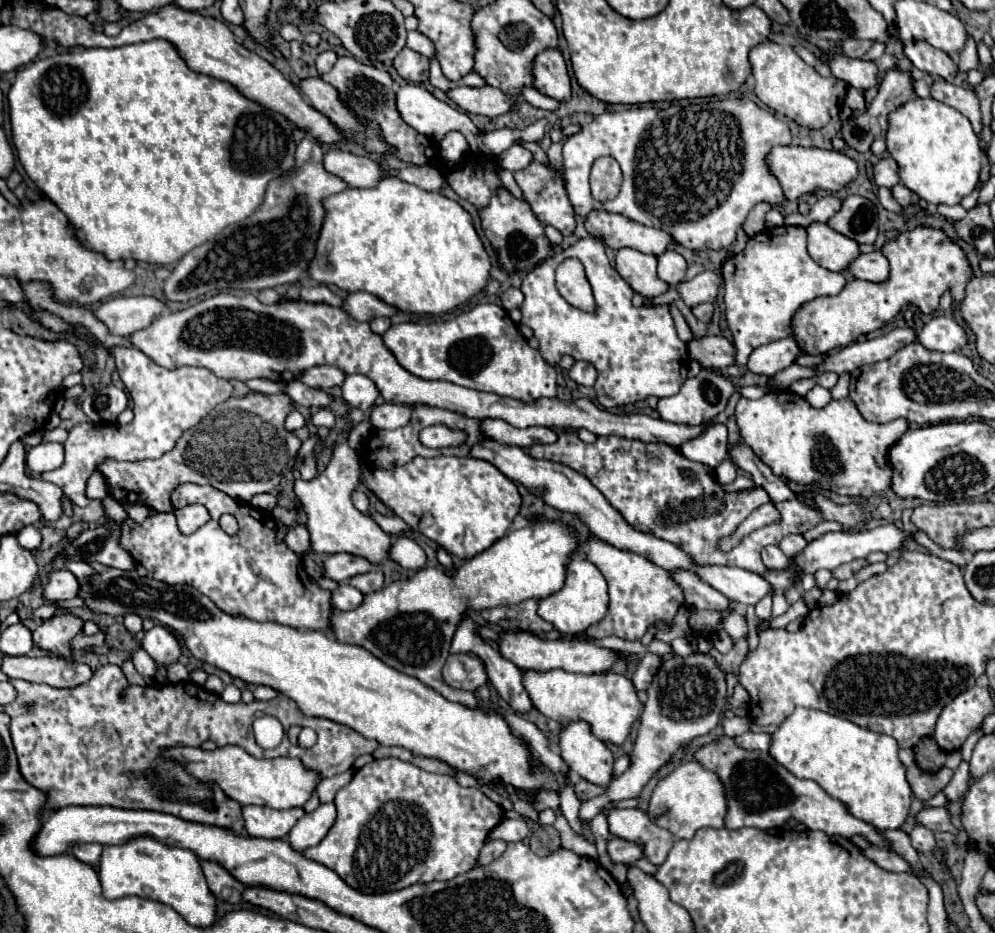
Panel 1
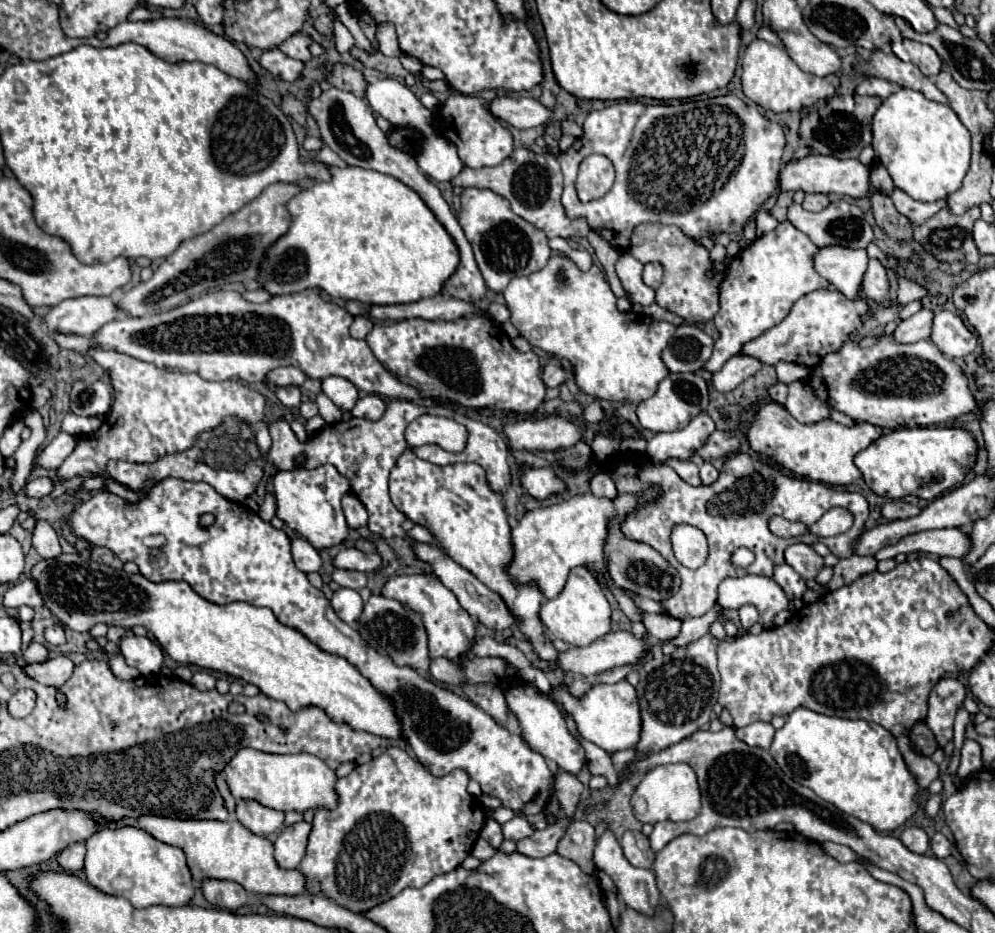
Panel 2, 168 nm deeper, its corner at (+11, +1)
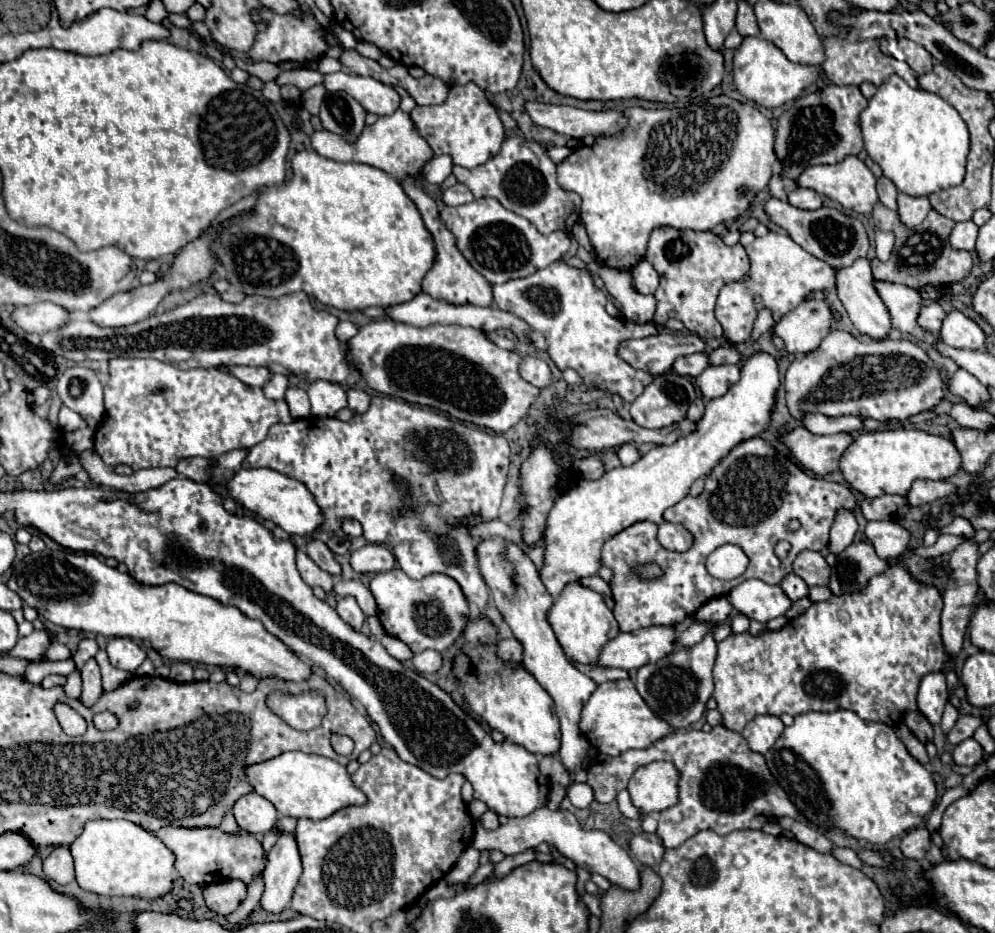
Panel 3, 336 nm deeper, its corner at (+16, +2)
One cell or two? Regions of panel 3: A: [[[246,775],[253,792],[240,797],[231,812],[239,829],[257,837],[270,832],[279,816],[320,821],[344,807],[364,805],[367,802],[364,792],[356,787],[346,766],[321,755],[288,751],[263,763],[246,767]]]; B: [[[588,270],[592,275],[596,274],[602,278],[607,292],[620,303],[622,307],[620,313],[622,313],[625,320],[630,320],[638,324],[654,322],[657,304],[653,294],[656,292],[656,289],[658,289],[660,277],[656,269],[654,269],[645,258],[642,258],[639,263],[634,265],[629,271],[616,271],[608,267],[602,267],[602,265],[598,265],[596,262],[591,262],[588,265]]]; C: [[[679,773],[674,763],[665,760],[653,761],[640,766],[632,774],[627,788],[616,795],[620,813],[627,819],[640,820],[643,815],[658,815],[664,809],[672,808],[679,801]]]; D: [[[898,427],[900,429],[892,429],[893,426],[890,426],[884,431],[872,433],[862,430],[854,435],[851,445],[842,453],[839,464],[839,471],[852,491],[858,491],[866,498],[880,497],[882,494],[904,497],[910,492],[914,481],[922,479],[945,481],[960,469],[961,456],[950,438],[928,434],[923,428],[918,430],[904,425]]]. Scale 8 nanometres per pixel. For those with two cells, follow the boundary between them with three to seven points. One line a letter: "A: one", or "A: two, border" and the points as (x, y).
A: two, border (253, 792), (255, 791), (267, 798), (279, 815)
B: two, border (630, 270), (631, 284), (640, 293), (652, 295)
C: two, border (627, 788), (631, 802), (642, 815)
D: one

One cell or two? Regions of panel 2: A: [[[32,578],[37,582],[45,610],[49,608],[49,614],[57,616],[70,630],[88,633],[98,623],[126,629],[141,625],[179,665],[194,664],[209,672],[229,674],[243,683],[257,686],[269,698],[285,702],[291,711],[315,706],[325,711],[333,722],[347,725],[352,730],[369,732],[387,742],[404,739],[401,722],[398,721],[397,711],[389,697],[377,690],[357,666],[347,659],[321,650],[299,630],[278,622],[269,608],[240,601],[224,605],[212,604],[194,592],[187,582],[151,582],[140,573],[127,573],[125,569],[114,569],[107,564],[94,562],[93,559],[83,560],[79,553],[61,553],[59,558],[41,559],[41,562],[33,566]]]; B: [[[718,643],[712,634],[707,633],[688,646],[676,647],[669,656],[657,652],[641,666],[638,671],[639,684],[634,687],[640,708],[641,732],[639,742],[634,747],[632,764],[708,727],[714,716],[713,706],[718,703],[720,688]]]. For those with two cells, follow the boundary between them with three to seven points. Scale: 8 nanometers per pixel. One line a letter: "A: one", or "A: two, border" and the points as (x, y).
A: one
B: one

